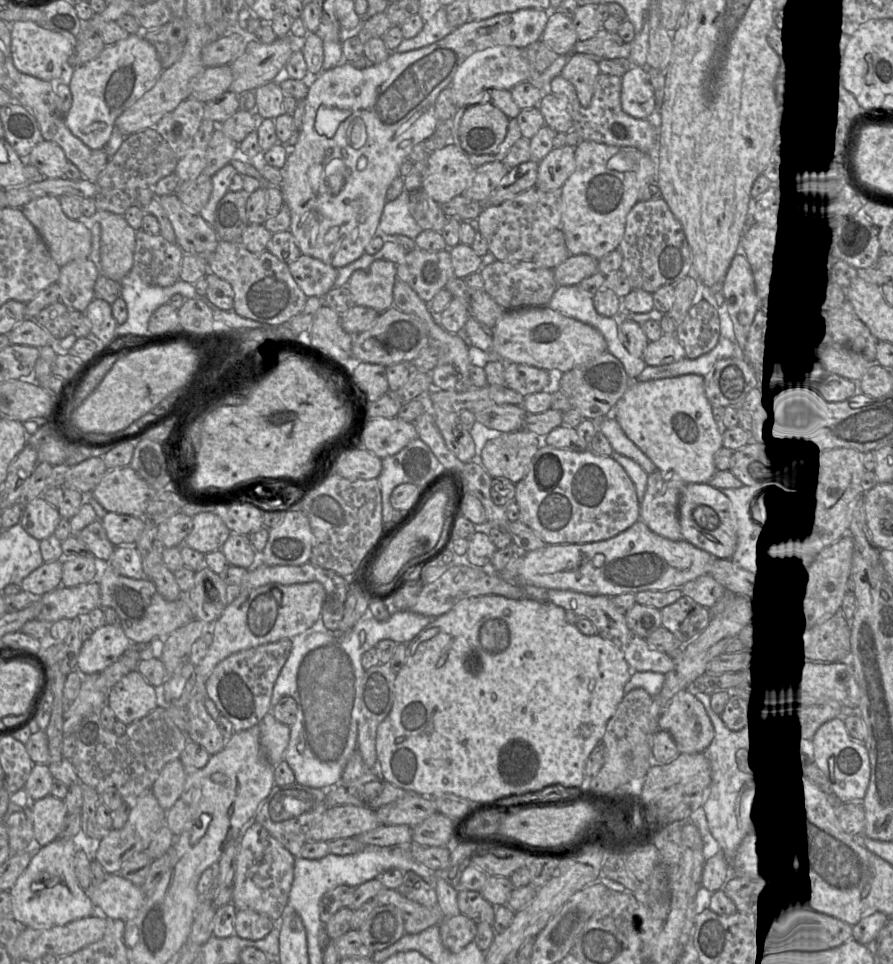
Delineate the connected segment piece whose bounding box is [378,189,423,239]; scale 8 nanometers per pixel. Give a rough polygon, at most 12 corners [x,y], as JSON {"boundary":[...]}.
{"boundary":[[409,192],[386,202],[378,234],[415,239],[423,229],[410,213]]}

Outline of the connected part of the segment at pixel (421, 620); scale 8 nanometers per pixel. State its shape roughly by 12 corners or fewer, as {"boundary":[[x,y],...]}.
{"boundary":[[364,616],[291,639],[269,712],[297,702],[284,760],[328,790],[357,748],[363,654],[435,618]]}

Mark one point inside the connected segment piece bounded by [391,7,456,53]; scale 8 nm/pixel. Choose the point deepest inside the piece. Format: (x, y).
(435, 29)

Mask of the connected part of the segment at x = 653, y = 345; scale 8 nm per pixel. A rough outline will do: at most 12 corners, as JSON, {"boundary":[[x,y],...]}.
{"boundary":[[676,335],[649,341],[643,353],[648,366],[666,365],[685,357]]}

